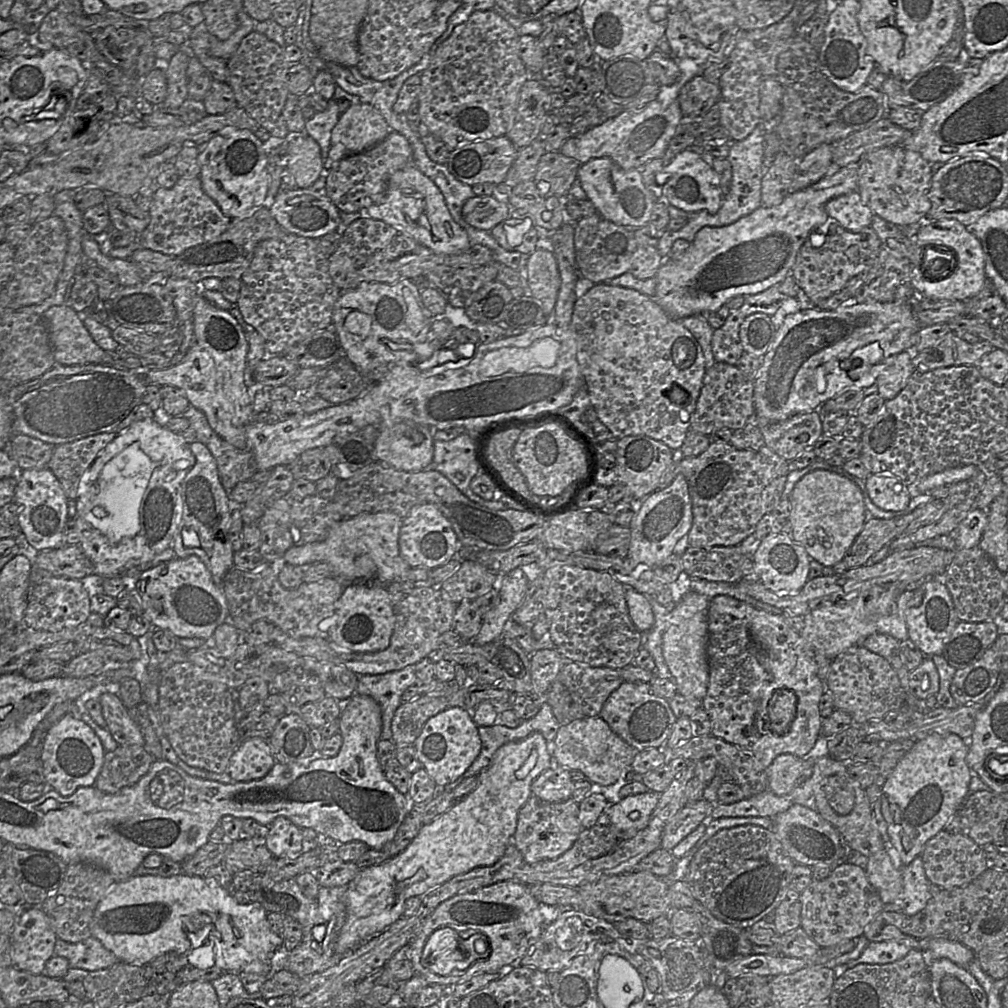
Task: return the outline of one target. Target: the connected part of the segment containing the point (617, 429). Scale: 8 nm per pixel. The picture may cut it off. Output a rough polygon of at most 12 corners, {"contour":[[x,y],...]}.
{"contour":[[607,283],[569,327],[598,419],[680,449],[707,371],[651,297]]}

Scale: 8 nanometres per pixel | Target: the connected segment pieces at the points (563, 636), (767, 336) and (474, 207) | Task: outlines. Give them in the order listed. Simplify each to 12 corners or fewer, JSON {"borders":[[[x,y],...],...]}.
{"borders":[[[575,565],[544,569],[562,657],[619,670],[641,648],[624,585]],[[748,315],[739,330],[743,351],[762,358],[776,331],[771,316]],[[494,195],[474,196],[462,216],[490,231],[510,217],[510,205]]]}

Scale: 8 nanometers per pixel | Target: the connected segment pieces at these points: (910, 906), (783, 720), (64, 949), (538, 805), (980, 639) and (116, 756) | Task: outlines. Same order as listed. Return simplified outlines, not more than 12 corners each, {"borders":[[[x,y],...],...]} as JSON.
{"borders":[[[921,855],[900,870],[903,913],[912,916],[932,898]],[[777,689],[768,702],[771,730],[784,734],[795,719],[797,696]],[[93,936],[77,943],[57,937],[53,955],[70,968],[109,968],[119,961]],[[532,795],[513,844],[529,864],[554,860],[583,829],[572,798]],[[959,621],[941,655],[955,669],[979,660],[998,636],[993,621]],[[144,746],[108,751],[94,786],[116,794],[146,775],[154,758]]]}

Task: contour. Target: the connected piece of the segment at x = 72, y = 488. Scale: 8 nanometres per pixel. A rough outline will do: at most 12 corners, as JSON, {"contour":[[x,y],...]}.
{"contour":[[100,433],[54,447],[48,468],[68,499],[116,435]]}

